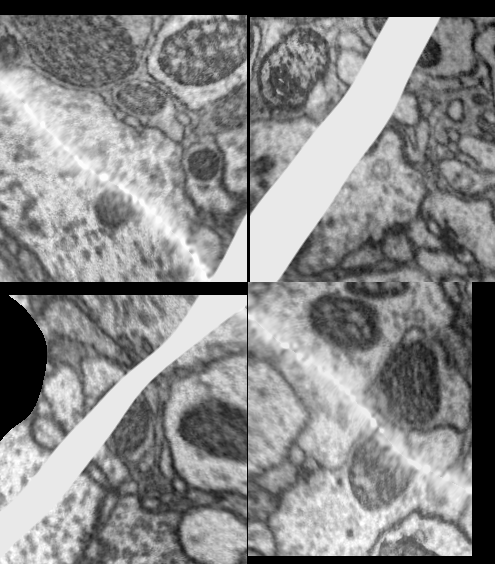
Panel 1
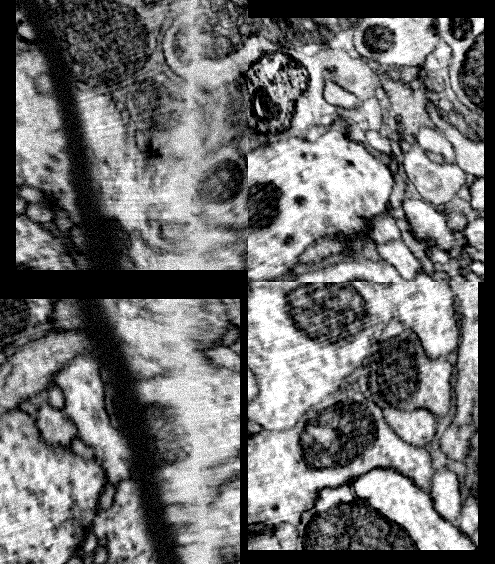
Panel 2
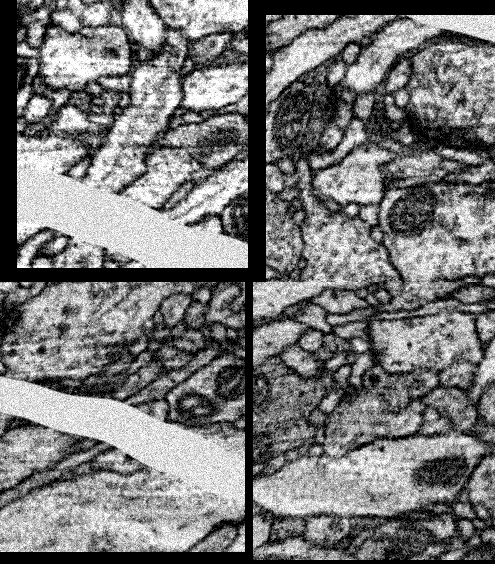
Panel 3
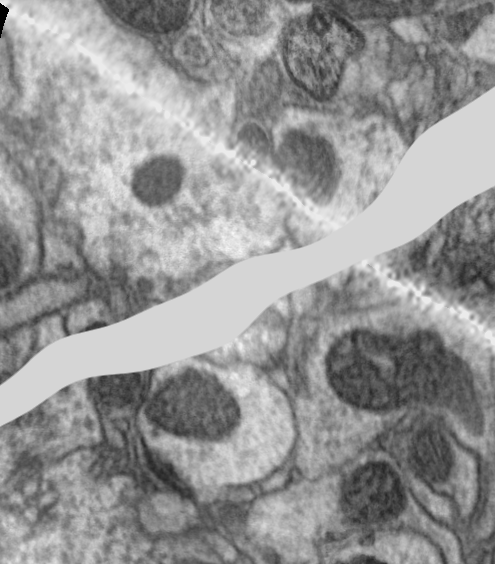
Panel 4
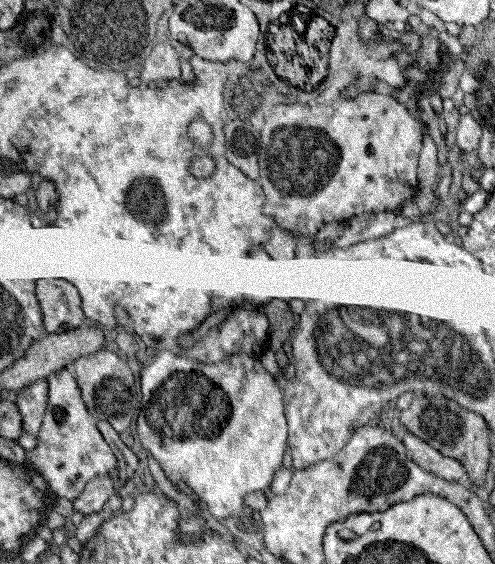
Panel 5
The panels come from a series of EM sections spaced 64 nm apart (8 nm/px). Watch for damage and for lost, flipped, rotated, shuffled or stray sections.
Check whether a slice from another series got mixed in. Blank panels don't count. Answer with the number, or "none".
3

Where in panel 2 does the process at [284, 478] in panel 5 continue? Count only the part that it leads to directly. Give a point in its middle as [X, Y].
[226, 473]

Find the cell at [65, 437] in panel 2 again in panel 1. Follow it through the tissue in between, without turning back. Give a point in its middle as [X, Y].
[46, 430]

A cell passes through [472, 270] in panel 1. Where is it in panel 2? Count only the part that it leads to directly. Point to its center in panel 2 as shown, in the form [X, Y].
[398, 254]

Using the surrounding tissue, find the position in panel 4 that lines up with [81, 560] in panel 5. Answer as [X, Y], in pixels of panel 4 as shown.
[38, 523]

